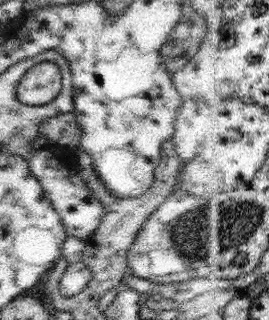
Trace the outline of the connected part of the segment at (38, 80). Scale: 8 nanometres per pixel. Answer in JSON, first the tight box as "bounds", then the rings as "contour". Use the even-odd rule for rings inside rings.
{"bounds":[17,61,61,106],"contour":[[[47,61],[33,66],[24,74],[17,88],[17,96],[23,104],[39,106],[55,100],[61,88],[59,68]]]}

